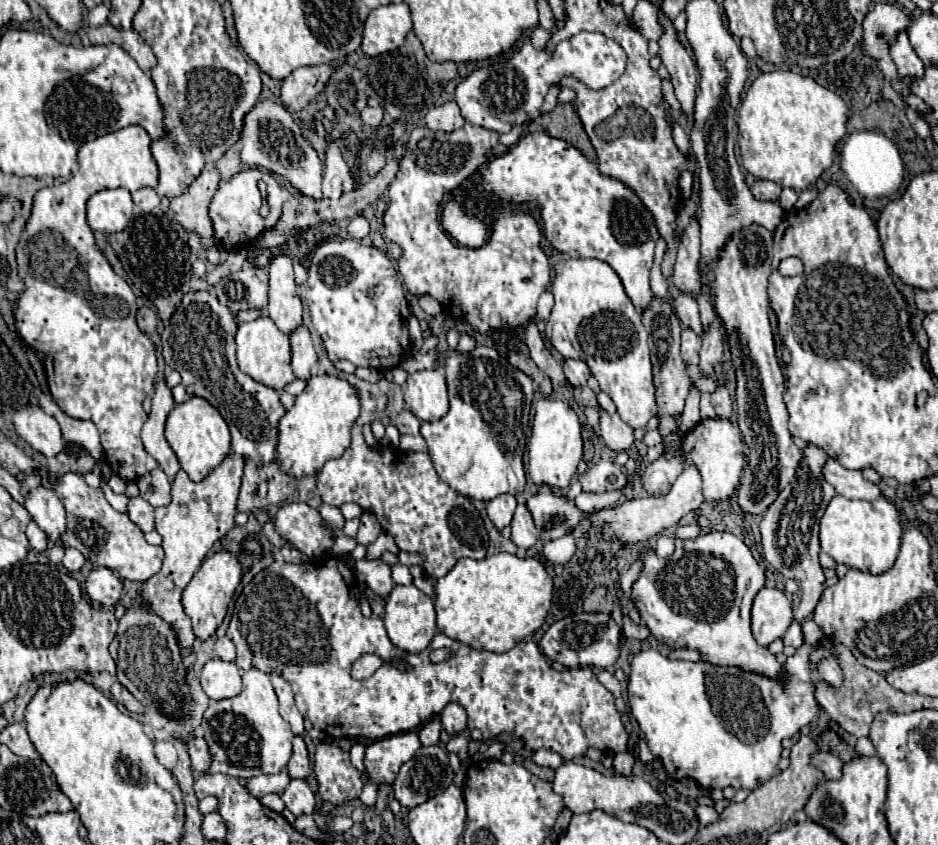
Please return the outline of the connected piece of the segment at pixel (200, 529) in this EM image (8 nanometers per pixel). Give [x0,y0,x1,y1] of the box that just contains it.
[141,456,245,656]

